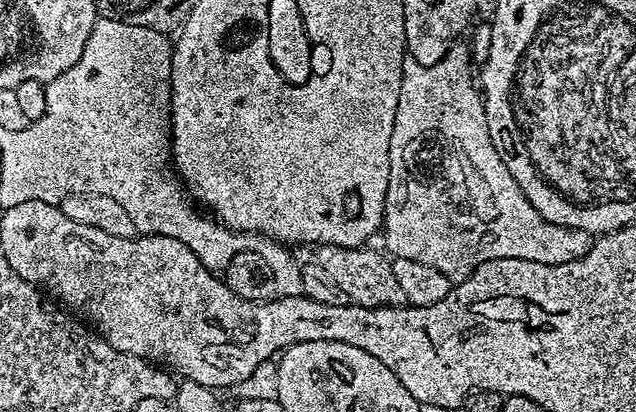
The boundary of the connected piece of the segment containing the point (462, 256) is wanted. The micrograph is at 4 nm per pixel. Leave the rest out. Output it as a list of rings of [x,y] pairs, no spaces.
[[[456,43],[437,63],[422,65],[416,61],[407,59],[403,63],[403,78],[401,79],[401,91],[397,99],[397,111],[393,119],[393,135],[389,139],[389,181],[385,191],[383,207],[383,227],[381,238],[387,244],[386,252],[392,258],[413,259],[416,263],[425,263],[425,267],[437,267],[441,275],[445,275],[452,283],[458,283],[466,279],[481,263],[489,259],[529,259],[533,263],[545,263],[556,265],[557,263],[569,263],[581,259],[581,255],[589,252],[593,247],[595,237],[589,231],[577,231],[569,227],[561,227],[557,223],[549,223],[525,199],[525,191],[517,187],[517,179],[509,175],[505,163],[501,163],[501,155],[497,155],[497,147],[489,139],[489,123],[485,119],[485,107],[480,90],[477,88],[477,77],[471,74],[473,58],[471,50],[466,44]]]

